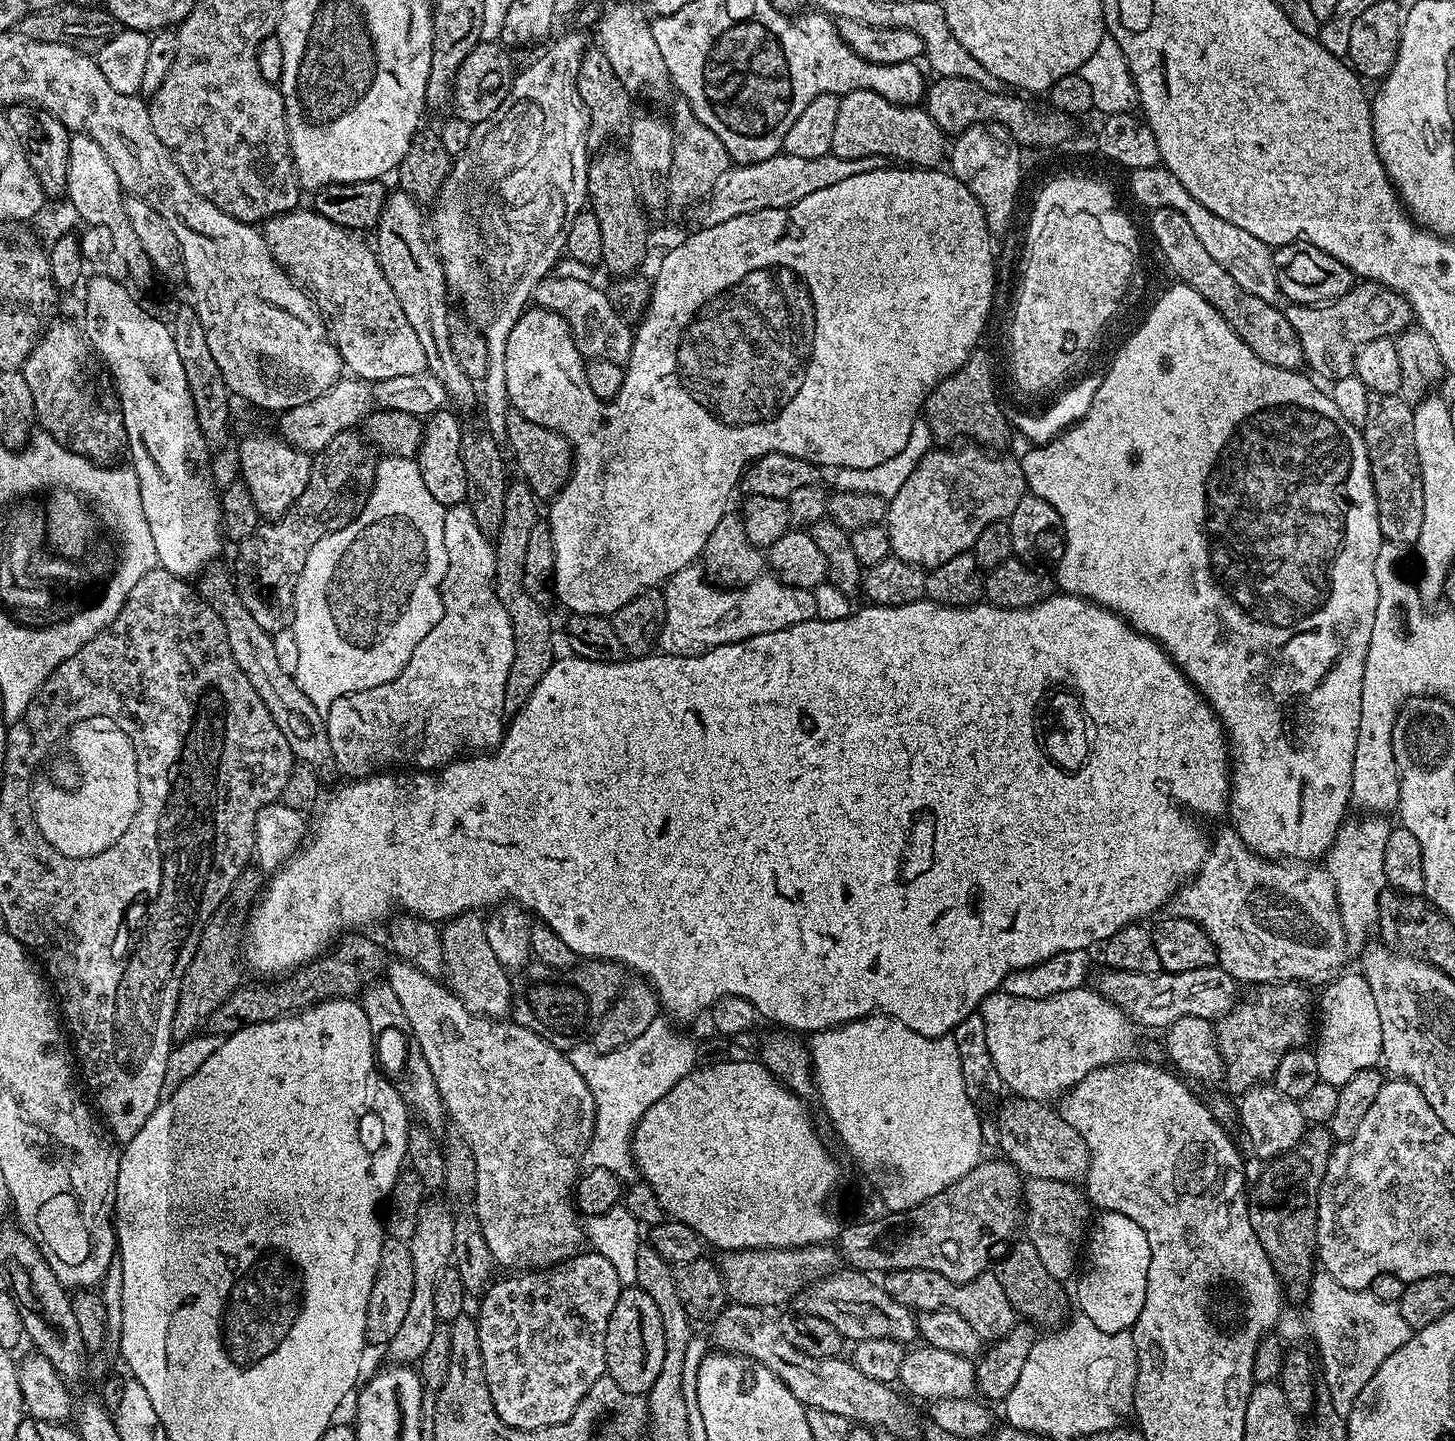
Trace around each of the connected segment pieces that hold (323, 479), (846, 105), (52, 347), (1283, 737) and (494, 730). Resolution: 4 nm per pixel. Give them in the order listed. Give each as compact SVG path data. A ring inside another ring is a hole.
M349 430L342 434L334 434L326 447L312 456L310 482L306 482L306 490L302 490L302 498L282 514L282 518L261 522L250 534L250 538L239 541L240 553L236 556L236 593L242 598L242 606L250 610L254 622L262 626L262 630L273 634L292 627L294 610L296 609L296 583L302 574L302 566L306 566L306 554L327 532L342 530L351 524L356 513L366 506L368 495L376 481L377 457L372 457L373 449L369 441L359 431Z
M854 90L840 97L831 153L844 159L883 156L904 166L936 170L946 160L946 136L923 107L891 104L882 98L882 94L874 94L870 90Z
M49 323L41 332L22 369L34 402L35 423L53 436L61 448L69 448L87 460L107 465L115 461L112 459L119 452L125 451L124 419L119 407L107 408L99 404L95 394L88 389L90 348L81 329L72 324L56 323Z
M1178 290L1172 292L1170 298L1165 298L1160 309L1154 313L1154 318L1147 324L1146 330L1140 332L1140 336L1132 341L1131 346L1124 348L1122 358L1116 364L1114 374L1109 376L1106 386L1100 388L1100 397L1093 401L1087 412L1072 424L1074 426L1069 432L1064 432L1061 436L1057 435L1048 443L1037 443L1035 446L1029 447L1030 450L1025 456L1022 456L1020 465L1024 471L1027 491L1038 498L1046 498L1046 502L1050 502L1050 506L1054 506L1054 510L1058 510L1058 514L1062 518L1064 553L1054 568L1057 589L1061 593L1080 596L1084 600L1100 604L1103 608L1109 608L1110 611L1121 616L1134 631L1140 632L1143 636L1149 636L1152 640L1160 643L1174 663L1184 671L1188 681L1200 691L1201 696L1216 711L1216 716L1224 725L1226 744L1230 749L1230 795L1226 812L1229 817L1232 815L1231 827L1240 835L1244 845L1251 852L1256 852L1259 856L1267 856L1270 860L1283 858L1285 861L1316 862L1327 853L1328 847L1336 841L1336 832L1339 831L1340 825L1346 819L1344 811L1347 810L1348 804L1350 805L1352 800L1354 746L1358 746L1358 718L1362 714L1362 678L1366 666L1366 654L1370 646L1370 633L1374 630L1374 610L1378 610L1378 582L1374 578L1374 562L1378 558L1382 537L1378 526L1378 506L1374 498L1372 475L1368 469L1368 451L1364 445L1363 431L1354 427L1350 422L1346 422L1342 410L1338 410L1338 406L1334 406L1331 395L1325 389L1323 392L1319 388L1321 385L1311 375L1308 375L1309 377L1303 376L1305 374L1303 371L1286 370L1278 366L1270 366L1270 362L1262 362L1262 358L1258 358L1258 354L1254 354L1254 350L1250 350L1250 346L1246 346L1246 342L1242 342L1242 338L1238 338L1238 334L1217 317L1214 306L1210 306L1206 302L1206 298L1196 297L1197 292L1198 290L1194 292Z
M467 503L455 504L447 509L442 522L442 539L446 541L446 578L440 587L442 598L442 618L438 618L438 626L418 642L418 650L406 662L402 674L382 686L370 686L370 690L358 690L354 694L346 694L338 698L338 702L331 704L326 710L324 725L330 738L330 750L335 767L349 772L352 778L367 778L373 774L383 773L391 764L405 764L408 770L439 770L453 760L461 759L465 754L484 754L495 750L504 736L506 727L506 709L504 695L506 694L506 678L510 674L510 662L514 662L514 630L510 626L510 614L502 602L498 602L496 593L496 550L493 541L482 530L478 530L478 522L474 522L474 514Z

